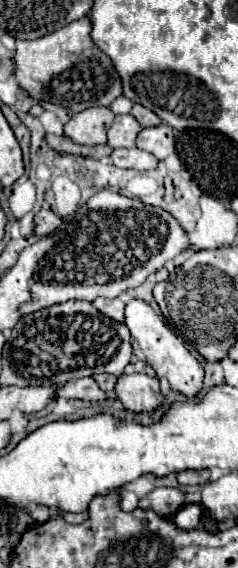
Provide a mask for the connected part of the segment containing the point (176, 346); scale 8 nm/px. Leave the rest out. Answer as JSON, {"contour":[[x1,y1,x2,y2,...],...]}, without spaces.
{"contour":[[133,298,125,306,125,324,131,332,133,338,133,348,135,356,141,358,143,362,151,364,157,372,157,376,167,378,169,386,185,396,195,396,201,390,203,384,203,368,199,360,185,348,183,340,179,340,165,324,163,320,153,312,153,308,139,298]]}

